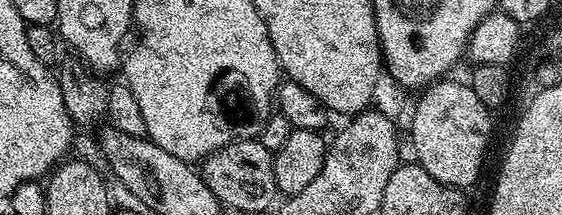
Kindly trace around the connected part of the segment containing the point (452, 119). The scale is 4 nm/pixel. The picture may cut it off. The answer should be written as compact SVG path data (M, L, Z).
M437 80L419 94L410 138L415 160L434 179L446 185L465 187L480 173L492 121L488 118L488 106L474 95L471 84L448 80Z

